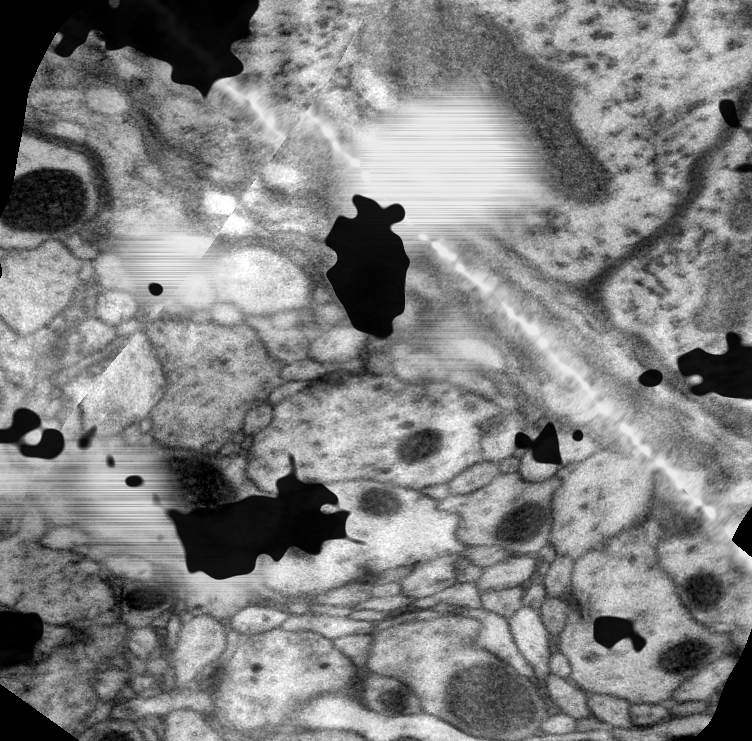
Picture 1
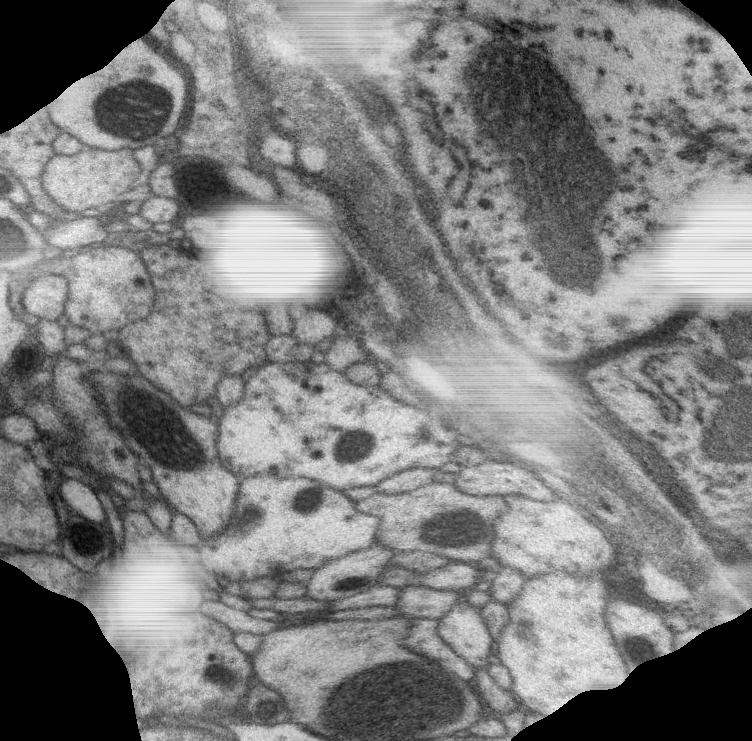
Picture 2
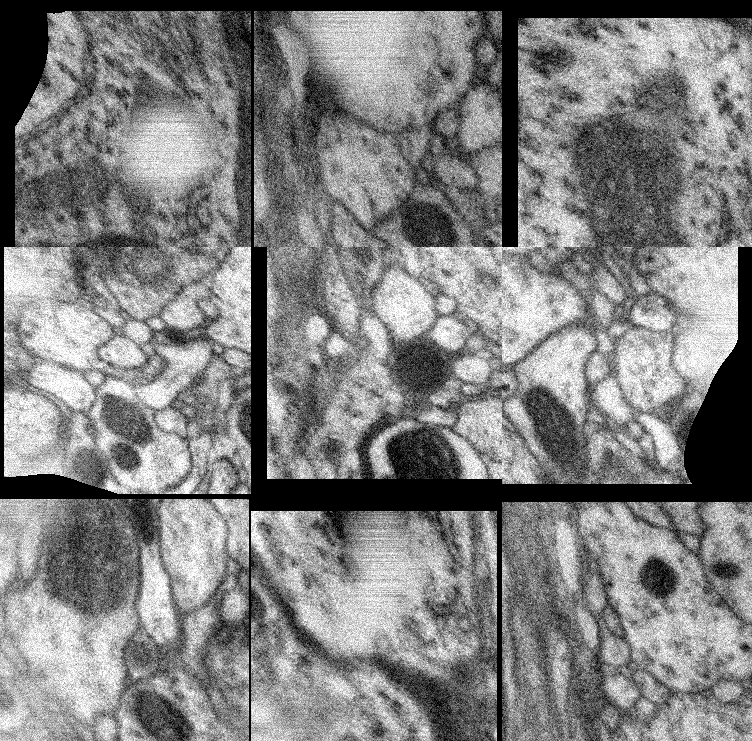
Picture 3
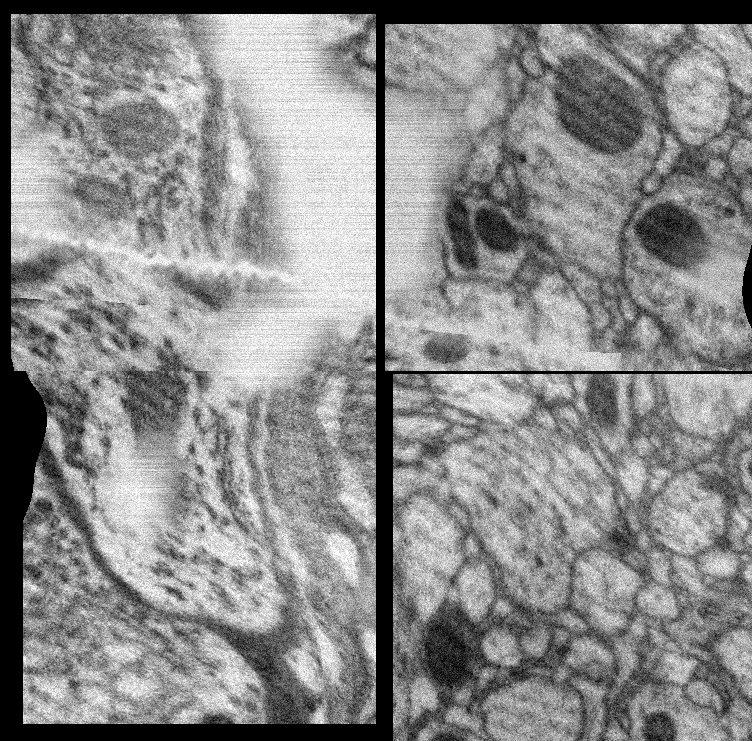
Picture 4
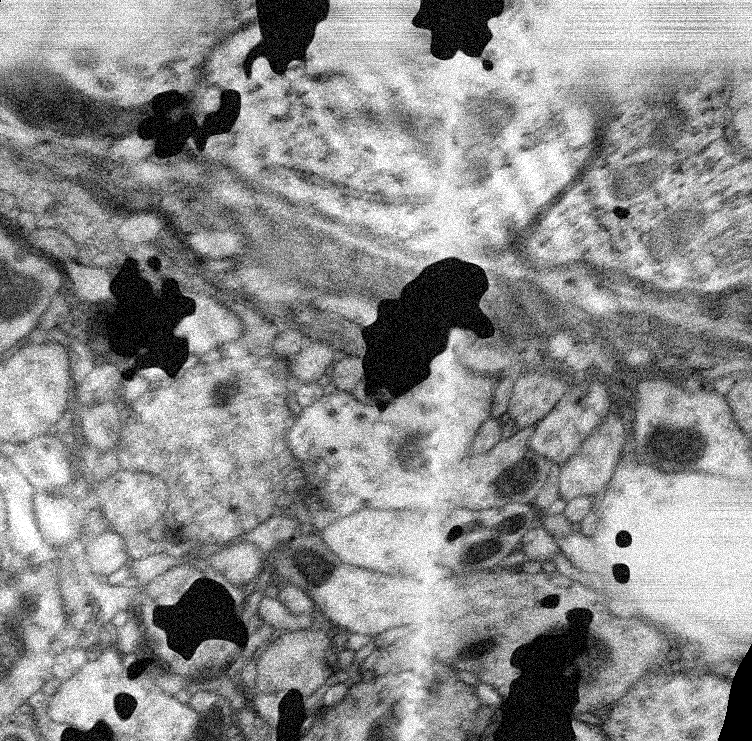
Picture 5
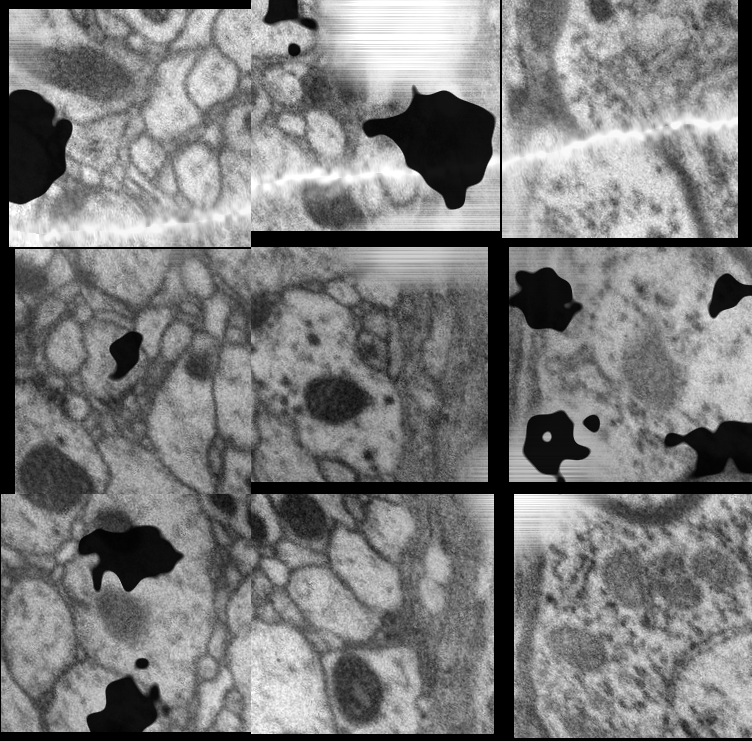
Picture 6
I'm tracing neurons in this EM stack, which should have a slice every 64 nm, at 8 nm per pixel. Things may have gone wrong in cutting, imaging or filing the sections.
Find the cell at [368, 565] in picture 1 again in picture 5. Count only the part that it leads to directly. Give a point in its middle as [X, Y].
[401, 544]

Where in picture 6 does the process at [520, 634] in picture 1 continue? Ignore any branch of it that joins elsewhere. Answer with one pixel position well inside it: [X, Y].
[243, 606]

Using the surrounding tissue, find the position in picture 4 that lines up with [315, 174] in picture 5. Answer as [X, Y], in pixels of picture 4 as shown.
[228, 490]

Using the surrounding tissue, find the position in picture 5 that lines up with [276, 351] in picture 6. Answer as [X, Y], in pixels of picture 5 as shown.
[355, 479]

